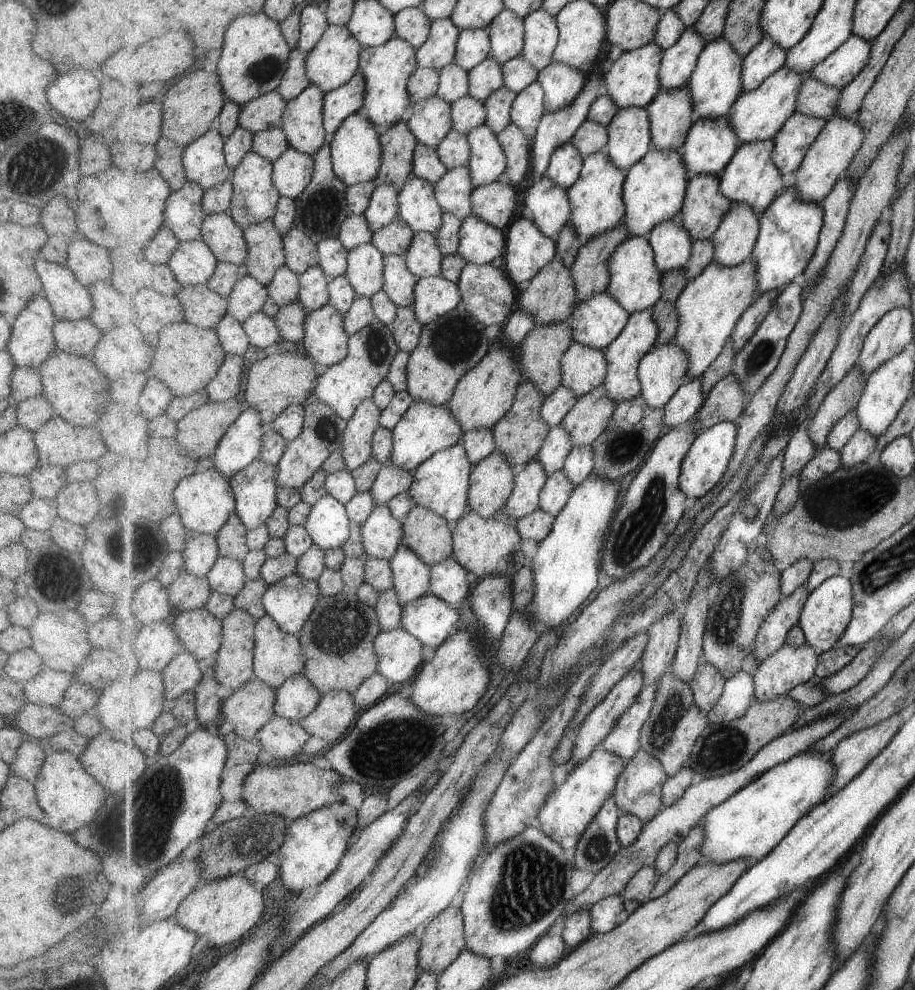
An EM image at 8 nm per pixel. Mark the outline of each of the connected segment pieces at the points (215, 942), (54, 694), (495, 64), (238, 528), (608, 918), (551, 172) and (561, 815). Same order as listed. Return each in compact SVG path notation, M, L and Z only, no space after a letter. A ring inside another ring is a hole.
M263 859L244 873L205 881L181 903L176 914L178 921L189 930L197 931L200 936L206 935L209 938L209 948L228 950L233 942L241 940L265 914L263 892L259 892L253 882L267 886L277 876L280 877L280 867L269 859Z
M43 670L35 678L28 680L22 686L22 693L27 703L38 707L55 707L63 696L63 690L69 686L71 676L53 672L53 670Z
M491 56L468 73L469 92L480 101L486 101L505 84L504 65Z
M233 513L227 524L216 535L220 546L220 556L240 560L242 563L247 558L250 548L248 545L248 526L243 519Z
M621 895L607 897L590 910L594 934L604 935L614 931L626 916Z
M569 141L552 154L545 176L550 176L558 185L566 189L571 188L581 178L584 160L582 152L572 141Z
M599 745L588 761L570 772L566 779L558 781L556 792L547 799L538 814L540 828L564 848L576 847L604 804L614 796L617 783L627 768L623 762L624 758L609 752L605 745Z

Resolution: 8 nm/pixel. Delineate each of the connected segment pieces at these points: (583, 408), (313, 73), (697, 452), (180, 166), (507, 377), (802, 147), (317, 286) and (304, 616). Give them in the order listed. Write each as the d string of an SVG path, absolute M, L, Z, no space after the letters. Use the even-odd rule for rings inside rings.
M605 384L580 397L575 408L562 420L565 428L570 430L574 446L592 445L593 441L596 441L612 424L612 416L617 405L618 403L608 395Z
M329 25L327 32L320 40L320 44L308 52L306 56L309 80L313 85L320 86L325 94L341 88L359 72L362 50L361 41L352 33L348 25Z
M731 421L716 424L699 434L683 461L680 474L680 487L688 498L700 499L713 490L717 483L720 483L729 468L733 455L736 454L737 435L737 425Z
M165 136L155 145L159 154L155 168L168 180L173 192L181 190L188 181L184 165L185 147Z
M503 346L489 349L487 356L472 368L456 386L456 393L447 406L460 420L464 432L473 429L493 429L494 426L512 409L518 397L522 368L513 353Z
M797 111L776 134L773 158L787 183L795 180L794 176L801 168L808 150L827 125L828 119L812 117Z
M321 265L311 267L305 274L300 275L301 290L298 298L309 312L330 304L330 281Z
M295 572L269 585L263 602L267 614L277 621L281 630L299 635L312 617L320 598L318 582Z

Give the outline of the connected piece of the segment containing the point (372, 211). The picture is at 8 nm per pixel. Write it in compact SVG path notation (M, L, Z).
M385 183L376 187L369 208L365 211L365 216L375 231L399 218L399 193L400 189L396 184Z

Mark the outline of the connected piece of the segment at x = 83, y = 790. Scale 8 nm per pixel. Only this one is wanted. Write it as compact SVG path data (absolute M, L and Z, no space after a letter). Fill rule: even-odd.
M47 750L33 784L36 803L43 814L39 821L65 834L89 824L105 800L105 790L83 770L77 756L67 751Z

